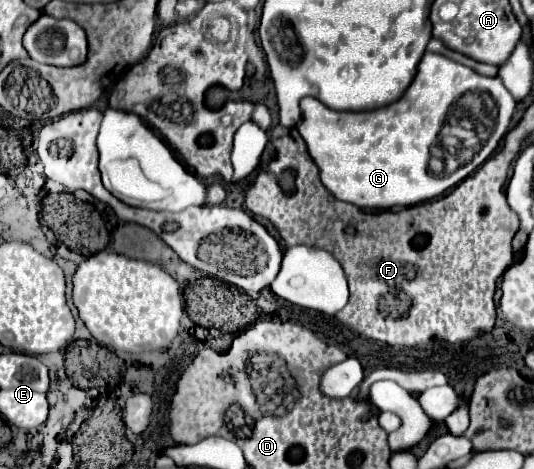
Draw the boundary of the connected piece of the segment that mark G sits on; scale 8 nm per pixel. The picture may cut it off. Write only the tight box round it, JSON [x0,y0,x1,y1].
[296,52,515,208]

